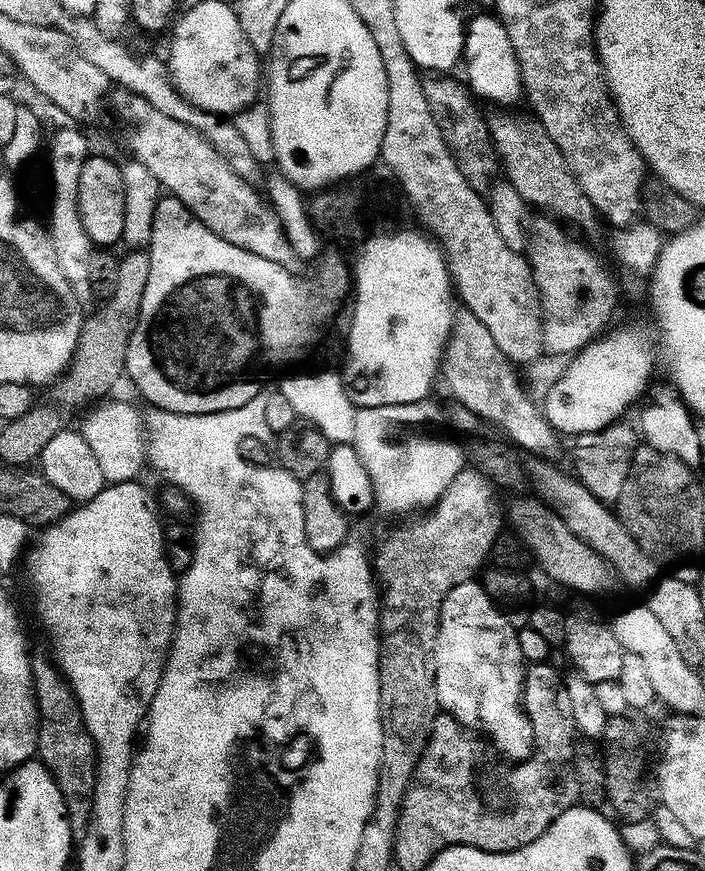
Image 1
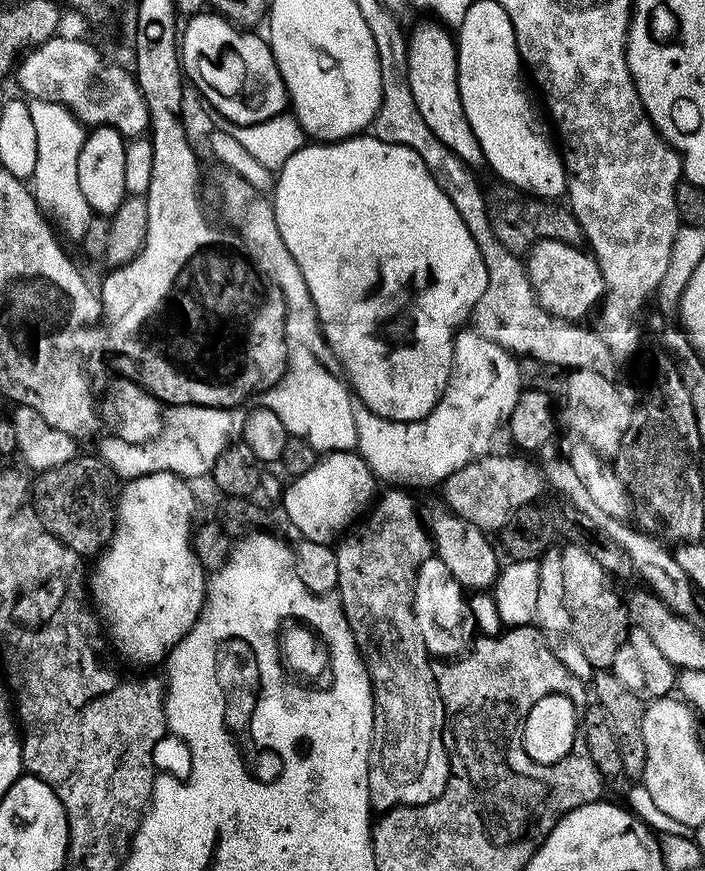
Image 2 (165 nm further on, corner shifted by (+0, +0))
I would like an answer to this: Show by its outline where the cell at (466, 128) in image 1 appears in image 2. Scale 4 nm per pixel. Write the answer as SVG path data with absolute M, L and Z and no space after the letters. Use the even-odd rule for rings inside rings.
M511 186L488 188L486 201L490 226L494 230L494 238L506 246L514 255L523 257L525 253L542 239L556 239L558 242L579 245L584 240L584 232L571 207L559 208L559 203L548 198L541 198Z

